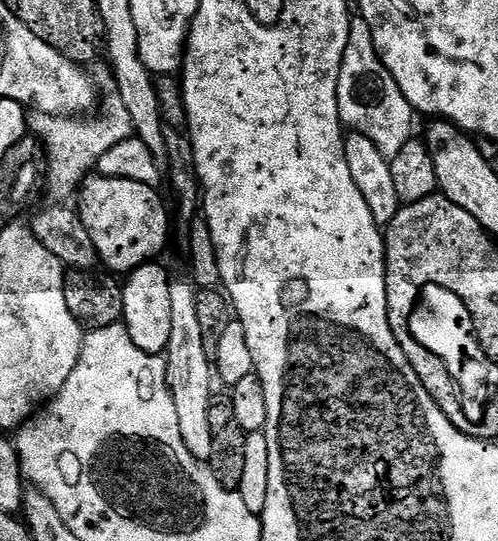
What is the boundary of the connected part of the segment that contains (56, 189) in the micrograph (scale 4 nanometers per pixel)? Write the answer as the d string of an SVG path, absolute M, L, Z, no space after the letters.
M111 90L107 97L102 97L101 108L103 104L103 113L100 116L92 115L90 118L76 118L73 116L50 116L44 112L32 111L31 128L36 140L43 145L45 149L45 188L51 191L52 201L67 202L67 200L76 195L77 189L87 179L89 173L98 165L101 154L105 154L105 150L113 150L113 146L117 146L117 142L122 140L130 140L133 136L131 119L129 118L129 110L125 110L125 102L119 96L118 91Z

